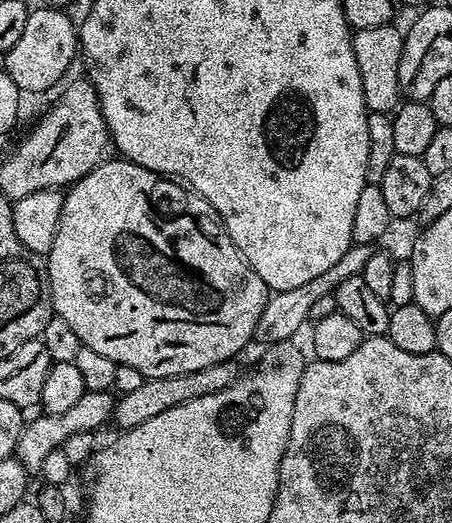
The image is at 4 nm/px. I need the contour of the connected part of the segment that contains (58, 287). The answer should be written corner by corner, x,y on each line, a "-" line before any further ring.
123,157
109,158
107,163
98,165
67,188
58,229
48,250
46,262
48,262
46,286
52,297
54,314
69,323
70,329
78,333
83,346
95,349
97,353
110,357
110,361
115,363
134,365
134,369
138,369
138,373
142,373
145,379
194,373
198,369
206,369
206,365
218,365
227,359
236,359
239,351
248,342
253,342
256,326
270,296
268,286
264,284
262,277
258,277
258,273
254,273
251,265
244,260
230,233
220,222
219,215
201,195
189,189
183,182
154,173

